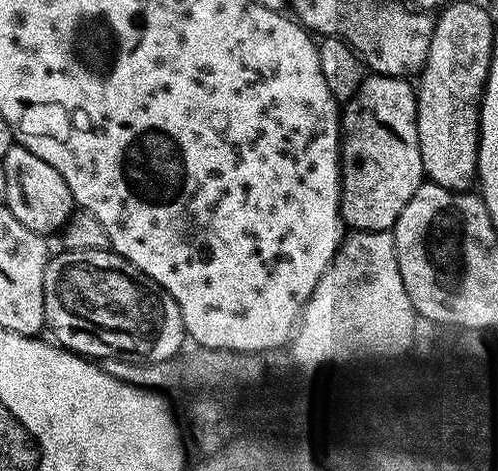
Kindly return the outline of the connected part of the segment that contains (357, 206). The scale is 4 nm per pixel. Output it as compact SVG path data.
M364 76L353 99L346 102L341 113L341 180L343 192L339 198L339 213L348 230L361 233L386 233L394 230L405 203L413 199L425 174L421 163L421 147L417 135L417 89L410 80L401 77Z

